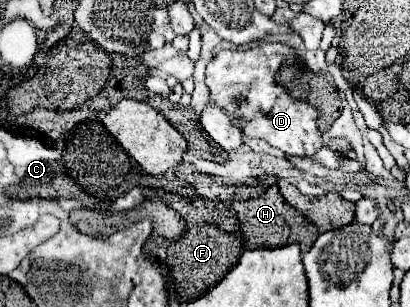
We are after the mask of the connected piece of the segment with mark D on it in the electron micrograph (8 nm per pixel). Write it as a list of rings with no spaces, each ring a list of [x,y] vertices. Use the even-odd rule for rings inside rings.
[[[260,44],[248,50],[222,50],[206,66],[206,86],[210,90],[210,100],[230,116],[240,118],[240,128],[248,136],[266,140],[270,146],[280,148],[286,156],[308,158],[322,148],[318,114],[310,102],[292,98],[274,80],[280,64],[294,58],[298,58],[296,52],[286,44]],[[236,96],[246,96],[248,102],[238,106],[232,102]]]

